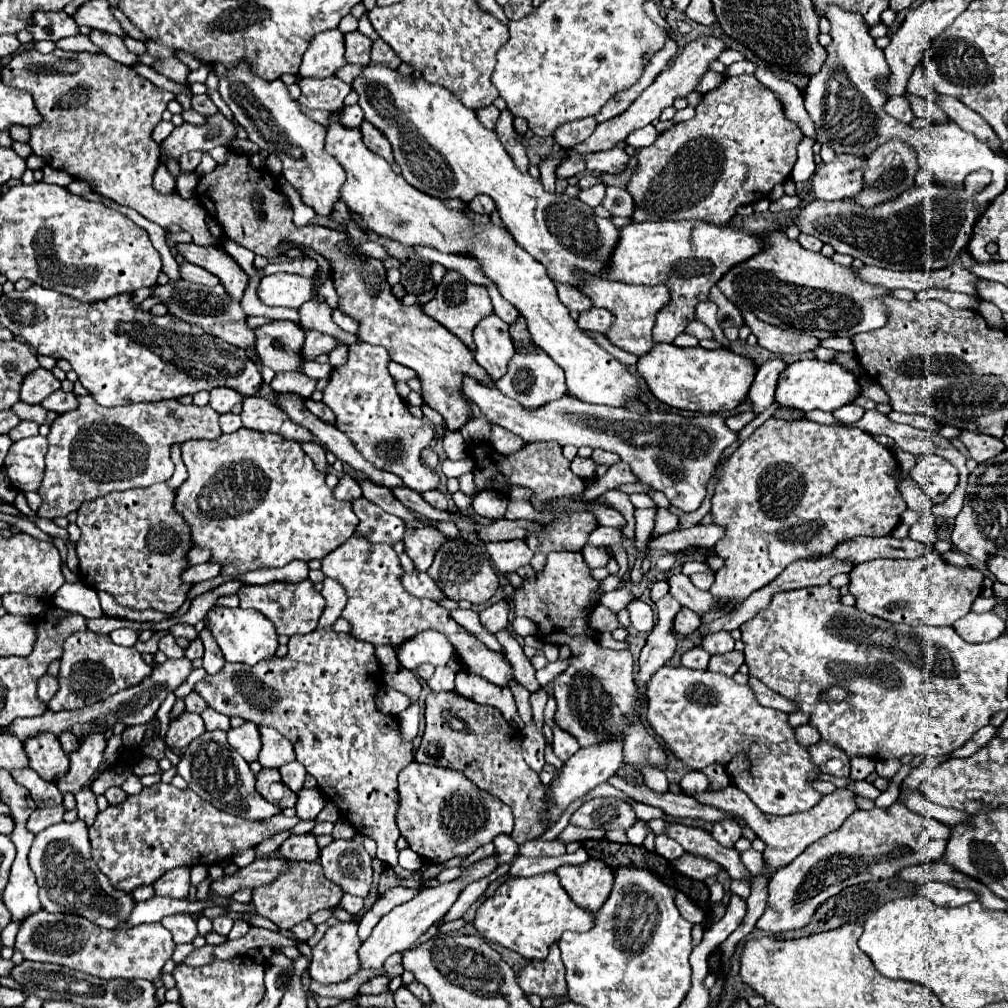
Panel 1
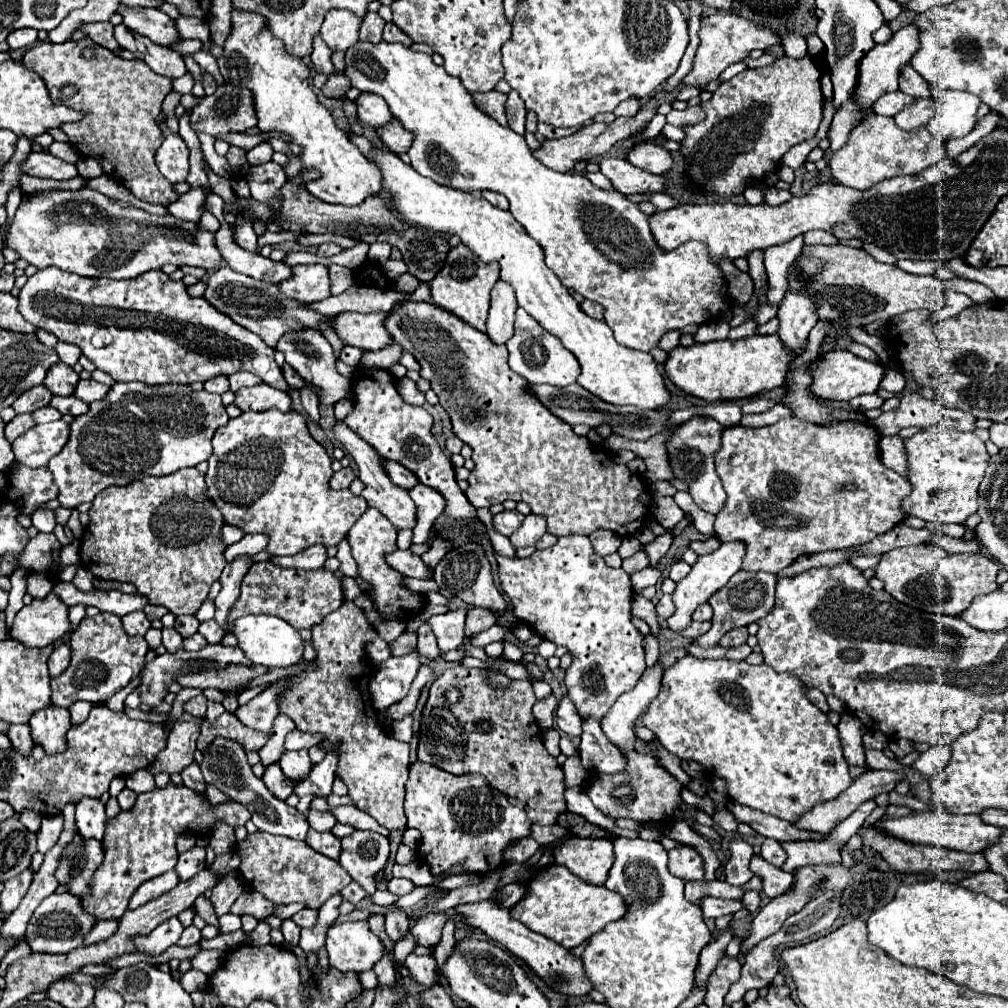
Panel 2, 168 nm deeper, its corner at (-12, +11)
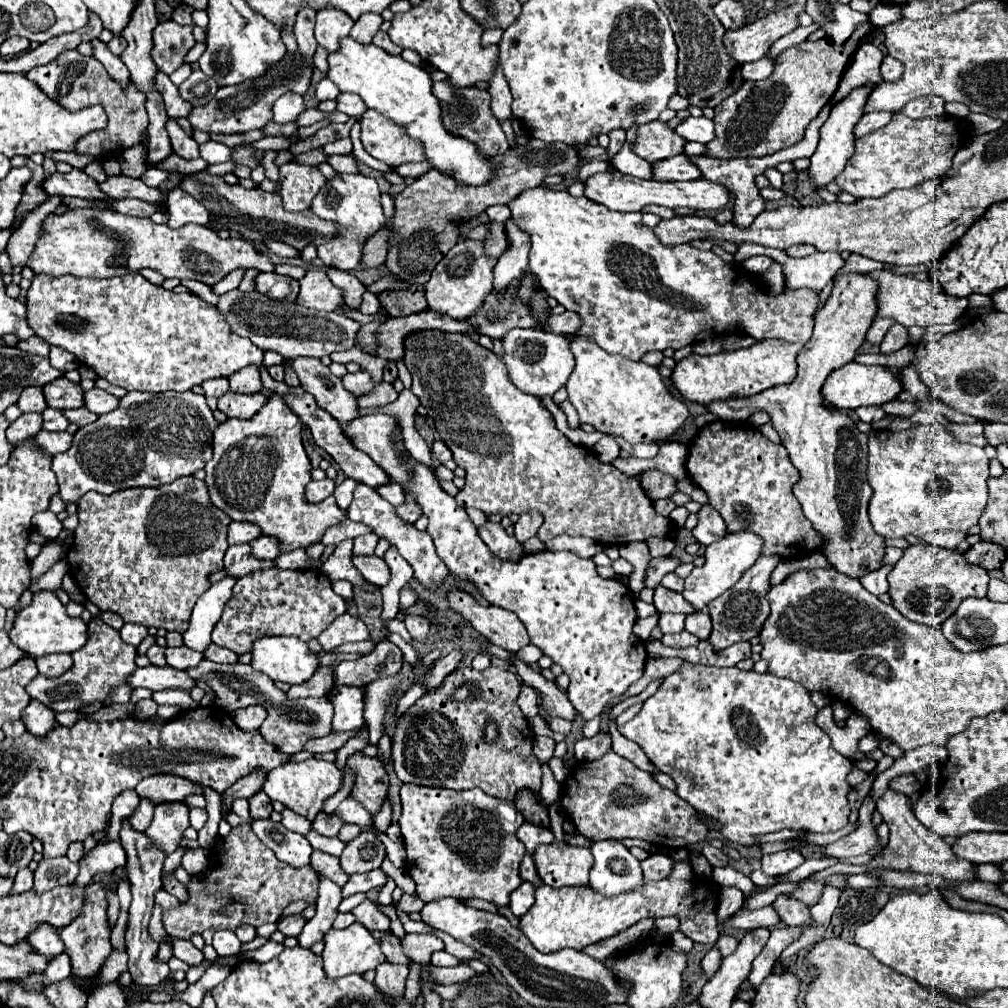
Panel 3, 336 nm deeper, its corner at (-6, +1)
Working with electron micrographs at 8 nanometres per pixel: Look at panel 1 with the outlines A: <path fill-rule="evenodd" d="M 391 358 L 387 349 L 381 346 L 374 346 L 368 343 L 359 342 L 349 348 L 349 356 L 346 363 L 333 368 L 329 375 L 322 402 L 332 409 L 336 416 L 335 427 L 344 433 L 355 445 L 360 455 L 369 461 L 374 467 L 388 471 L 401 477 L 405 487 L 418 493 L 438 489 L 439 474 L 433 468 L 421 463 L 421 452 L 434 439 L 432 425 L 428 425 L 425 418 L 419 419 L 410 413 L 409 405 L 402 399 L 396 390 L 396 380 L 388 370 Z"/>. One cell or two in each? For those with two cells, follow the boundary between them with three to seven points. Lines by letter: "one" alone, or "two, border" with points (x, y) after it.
A: one

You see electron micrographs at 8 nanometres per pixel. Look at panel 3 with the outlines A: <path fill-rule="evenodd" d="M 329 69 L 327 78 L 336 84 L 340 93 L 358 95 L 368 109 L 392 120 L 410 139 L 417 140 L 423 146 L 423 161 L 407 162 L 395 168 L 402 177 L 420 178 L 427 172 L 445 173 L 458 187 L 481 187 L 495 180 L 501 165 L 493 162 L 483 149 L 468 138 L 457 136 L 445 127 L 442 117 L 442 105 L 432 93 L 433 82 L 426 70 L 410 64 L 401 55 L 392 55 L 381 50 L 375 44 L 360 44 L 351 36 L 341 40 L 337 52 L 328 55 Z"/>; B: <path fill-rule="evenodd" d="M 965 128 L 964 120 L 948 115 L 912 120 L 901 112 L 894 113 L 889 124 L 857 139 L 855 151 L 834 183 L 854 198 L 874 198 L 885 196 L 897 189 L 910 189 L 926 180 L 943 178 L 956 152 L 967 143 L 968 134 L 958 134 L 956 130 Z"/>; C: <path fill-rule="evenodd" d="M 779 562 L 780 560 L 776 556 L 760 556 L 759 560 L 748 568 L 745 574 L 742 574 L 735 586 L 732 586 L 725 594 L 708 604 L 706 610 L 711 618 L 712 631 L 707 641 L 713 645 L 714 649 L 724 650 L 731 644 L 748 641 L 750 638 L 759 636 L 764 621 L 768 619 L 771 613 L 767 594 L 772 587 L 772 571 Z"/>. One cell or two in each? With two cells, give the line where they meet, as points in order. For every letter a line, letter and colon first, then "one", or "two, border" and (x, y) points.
A: one
B: one
C: one

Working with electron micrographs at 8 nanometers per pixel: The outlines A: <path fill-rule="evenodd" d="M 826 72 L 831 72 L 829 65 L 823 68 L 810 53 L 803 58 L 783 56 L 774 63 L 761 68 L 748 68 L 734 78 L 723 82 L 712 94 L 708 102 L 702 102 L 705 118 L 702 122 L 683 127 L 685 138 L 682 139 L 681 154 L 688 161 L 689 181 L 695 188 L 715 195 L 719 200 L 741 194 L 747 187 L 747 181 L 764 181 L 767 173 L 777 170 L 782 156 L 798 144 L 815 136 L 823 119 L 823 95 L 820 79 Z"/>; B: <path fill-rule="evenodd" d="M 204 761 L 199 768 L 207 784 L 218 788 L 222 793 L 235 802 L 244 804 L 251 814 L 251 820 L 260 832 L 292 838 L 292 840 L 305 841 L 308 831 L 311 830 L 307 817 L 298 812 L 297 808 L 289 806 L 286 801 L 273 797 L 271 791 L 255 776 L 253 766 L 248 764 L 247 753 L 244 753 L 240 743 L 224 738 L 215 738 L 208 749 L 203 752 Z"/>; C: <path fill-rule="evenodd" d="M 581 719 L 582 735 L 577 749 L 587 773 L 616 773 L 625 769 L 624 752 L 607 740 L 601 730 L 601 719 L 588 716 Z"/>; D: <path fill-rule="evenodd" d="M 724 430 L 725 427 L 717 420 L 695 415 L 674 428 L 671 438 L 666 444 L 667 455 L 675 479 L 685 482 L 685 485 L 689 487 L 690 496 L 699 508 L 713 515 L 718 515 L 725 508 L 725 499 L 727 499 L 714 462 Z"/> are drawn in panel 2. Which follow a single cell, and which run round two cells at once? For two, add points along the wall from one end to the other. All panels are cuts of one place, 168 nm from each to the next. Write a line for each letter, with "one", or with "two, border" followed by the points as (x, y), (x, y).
A: one
B: one
C: one
D: one

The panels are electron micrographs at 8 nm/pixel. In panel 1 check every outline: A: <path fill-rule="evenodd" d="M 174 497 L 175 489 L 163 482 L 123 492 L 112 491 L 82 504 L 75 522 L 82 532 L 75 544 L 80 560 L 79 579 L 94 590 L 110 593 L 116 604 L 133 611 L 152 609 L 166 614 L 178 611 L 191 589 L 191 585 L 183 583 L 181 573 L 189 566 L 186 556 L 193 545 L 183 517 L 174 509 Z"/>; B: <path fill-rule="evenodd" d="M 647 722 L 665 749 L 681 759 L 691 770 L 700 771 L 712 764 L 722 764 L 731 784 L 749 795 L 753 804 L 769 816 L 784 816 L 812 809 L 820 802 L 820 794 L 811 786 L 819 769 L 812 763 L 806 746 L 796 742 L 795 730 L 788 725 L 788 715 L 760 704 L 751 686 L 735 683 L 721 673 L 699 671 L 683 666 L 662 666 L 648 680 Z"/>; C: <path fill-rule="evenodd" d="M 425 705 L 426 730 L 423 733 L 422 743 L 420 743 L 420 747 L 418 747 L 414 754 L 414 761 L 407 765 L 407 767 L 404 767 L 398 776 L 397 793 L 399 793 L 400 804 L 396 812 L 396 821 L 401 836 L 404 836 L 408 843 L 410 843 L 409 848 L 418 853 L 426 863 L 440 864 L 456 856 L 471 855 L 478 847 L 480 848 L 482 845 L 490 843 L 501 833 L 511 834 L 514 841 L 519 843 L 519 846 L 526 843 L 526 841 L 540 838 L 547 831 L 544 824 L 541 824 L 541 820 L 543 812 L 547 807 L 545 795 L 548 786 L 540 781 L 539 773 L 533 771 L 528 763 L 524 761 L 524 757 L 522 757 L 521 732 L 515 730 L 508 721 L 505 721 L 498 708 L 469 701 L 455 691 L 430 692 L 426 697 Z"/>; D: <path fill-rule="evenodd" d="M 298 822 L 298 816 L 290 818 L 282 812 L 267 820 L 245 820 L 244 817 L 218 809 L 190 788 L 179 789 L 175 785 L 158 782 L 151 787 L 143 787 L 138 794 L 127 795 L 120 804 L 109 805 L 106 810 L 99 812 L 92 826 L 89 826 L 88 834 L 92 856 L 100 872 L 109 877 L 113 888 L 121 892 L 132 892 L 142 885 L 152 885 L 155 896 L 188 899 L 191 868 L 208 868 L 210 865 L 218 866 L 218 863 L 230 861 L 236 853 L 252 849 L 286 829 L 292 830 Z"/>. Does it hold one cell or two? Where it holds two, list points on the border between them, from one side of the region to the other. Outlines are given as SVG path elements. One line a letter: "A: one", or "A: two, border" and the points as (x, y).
A: one
B: one
C: two, border (414, 760), (462, 771), (477, 787), (491, 793), (507, 804), (512, 813), (511, 833)
D: two, border (190, 868), (188, 866), (172, 868), (151, 884)

